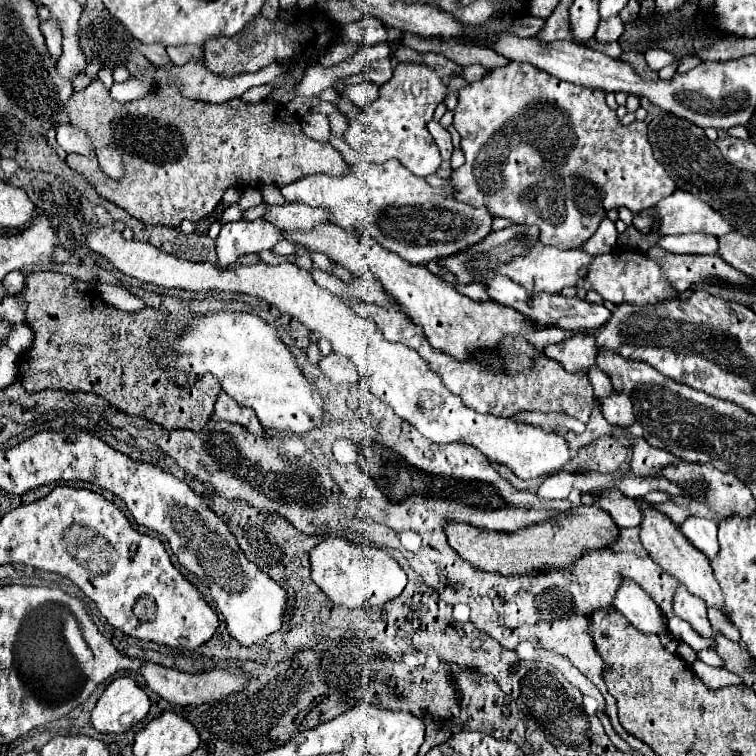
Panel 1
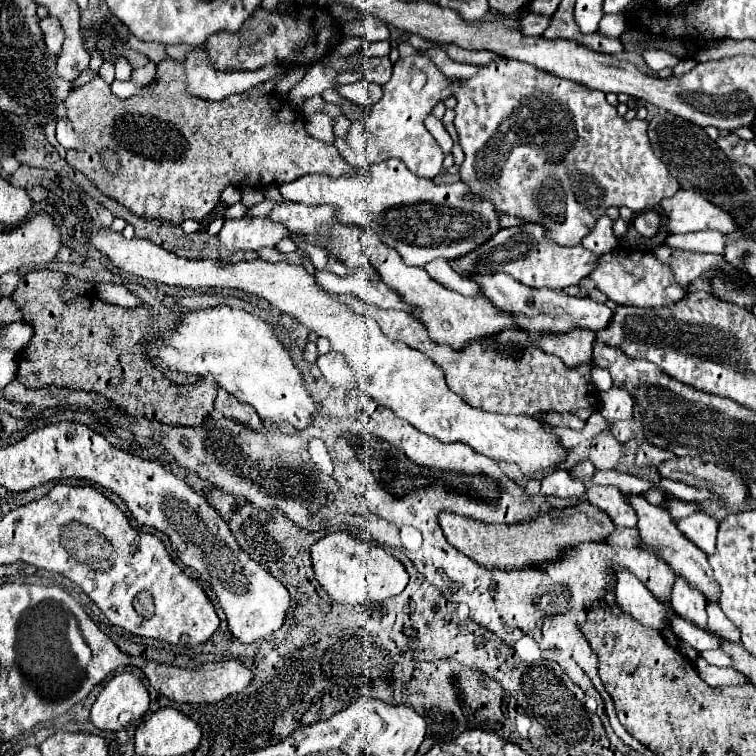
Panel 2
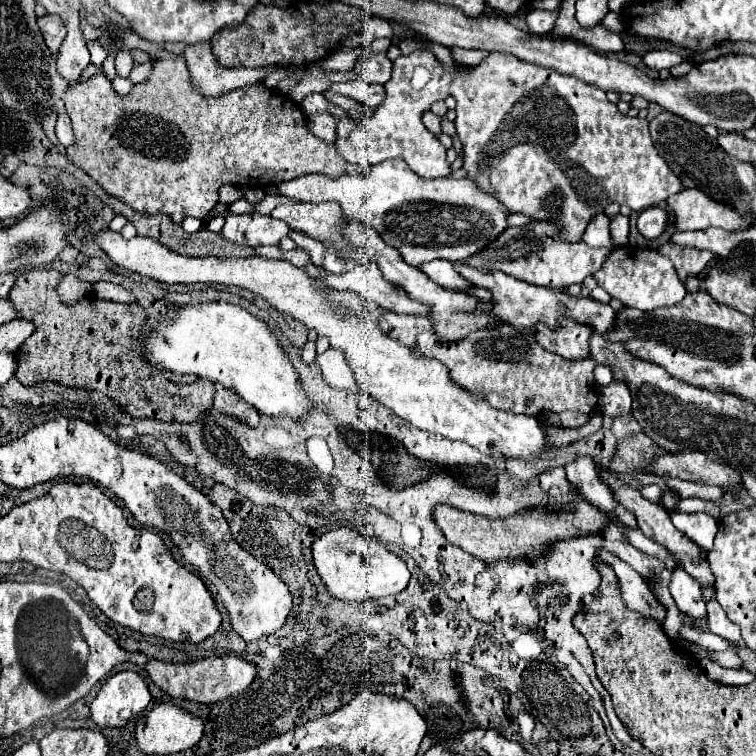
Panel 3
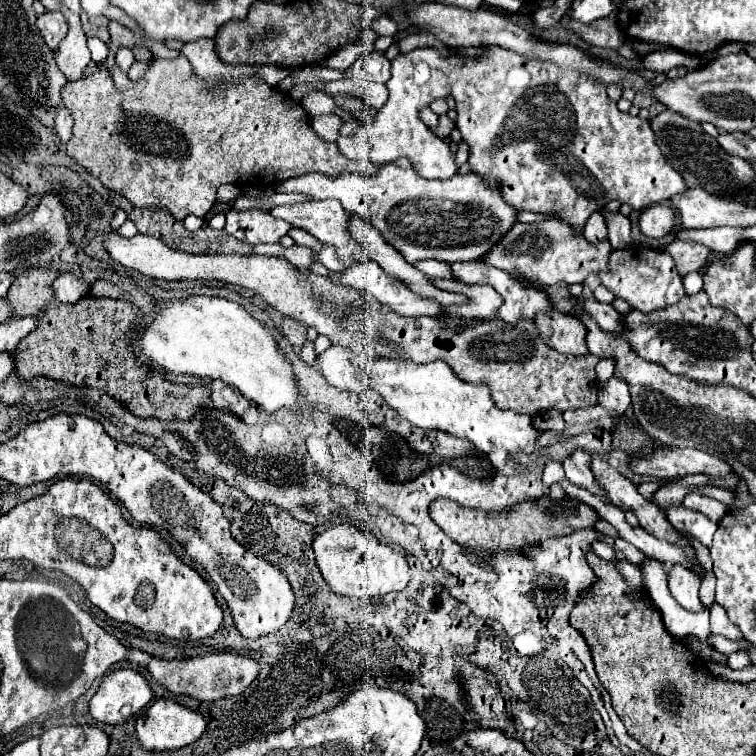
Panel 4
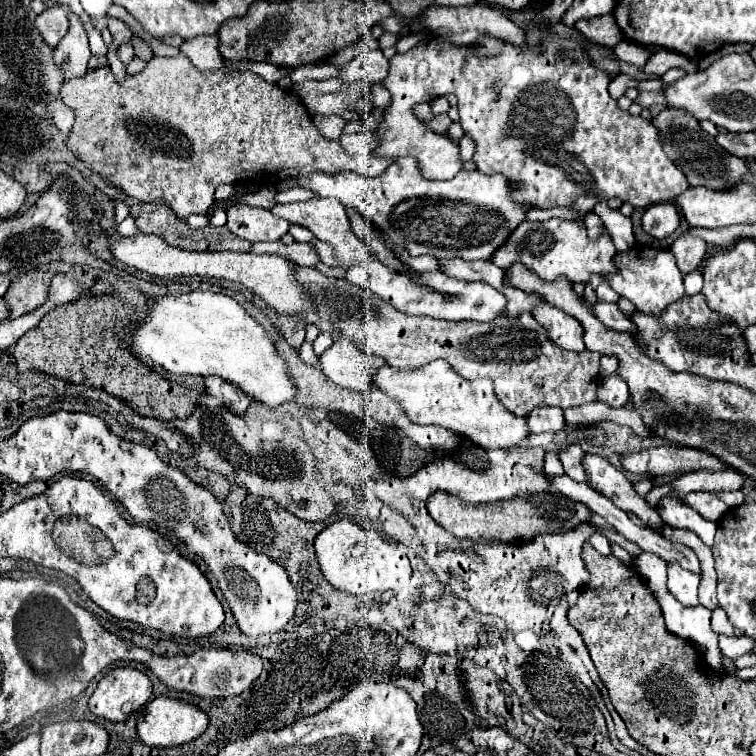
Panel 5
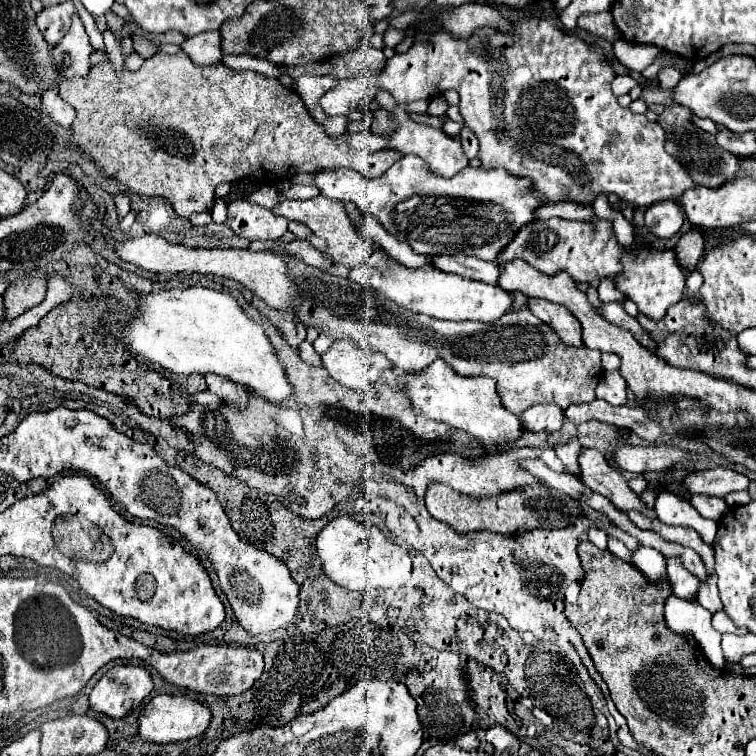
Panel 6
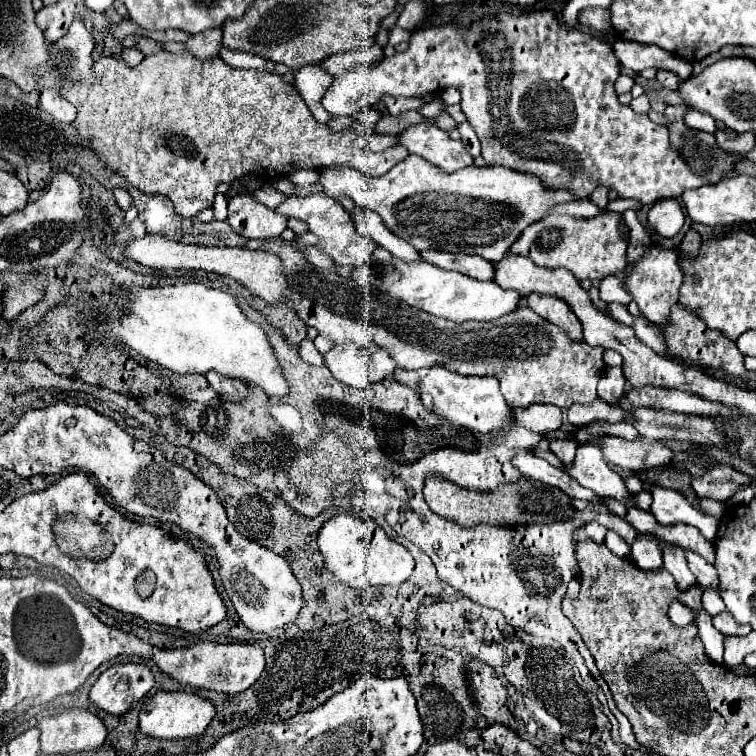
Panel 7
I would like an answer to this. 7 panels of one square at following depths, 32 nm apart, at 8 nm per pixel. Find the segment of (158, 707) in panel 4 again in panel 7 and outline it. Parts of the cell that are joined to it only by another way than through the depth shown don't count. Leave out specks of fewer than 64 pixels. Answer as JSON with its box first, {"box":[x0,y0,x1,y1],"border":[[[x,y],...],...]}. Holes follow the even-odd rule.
{"box":[140,692,216,740],"border":[[[156,692],[144,702],[140,710],[140,730],[146,736],[168,738],[168,740],[198,736],[208,728],[214,714],[216,714],[216,706],[204,696],[192,692]]]}

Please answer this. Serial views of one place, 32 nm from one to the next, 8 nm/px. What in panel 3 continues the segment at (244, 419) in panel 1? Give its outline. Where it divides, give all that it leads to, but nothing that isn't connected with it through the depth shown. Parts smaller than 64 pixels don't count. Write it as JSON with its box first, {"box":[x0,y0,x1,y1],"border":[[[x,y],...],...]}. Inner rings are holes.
{"box":[214,384,250,420],"border":[[[214,384],[214,410],[228,414],[228,416],[236,416],[238,420],[246,418],[246,412],[250,410],[250,404],[244,402],[236,392],[232,392],[230,388],[224,388],[222,384]]]}

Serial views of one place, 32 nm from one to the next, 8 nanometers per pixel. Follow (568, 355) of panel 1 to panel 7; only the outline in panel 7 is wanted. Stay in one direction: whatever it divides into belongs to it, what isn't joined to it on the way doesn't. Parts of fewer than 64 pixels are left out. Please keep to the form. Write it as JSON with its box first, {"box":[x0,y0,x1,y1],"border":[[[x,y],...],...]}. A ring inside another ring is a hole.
{"box":[526,292,582,340],"border":[[[532,292],[532,294],[526,296],[526,304],[536,314],[544,316],[546,320],[552,320],[554,324],[560,324],[562,328],[568,328],[568,336],[572,336],[572,340],[578,340],[578,336],[582,336],[580,320],[576,318],[572,308],[562,298]]]}

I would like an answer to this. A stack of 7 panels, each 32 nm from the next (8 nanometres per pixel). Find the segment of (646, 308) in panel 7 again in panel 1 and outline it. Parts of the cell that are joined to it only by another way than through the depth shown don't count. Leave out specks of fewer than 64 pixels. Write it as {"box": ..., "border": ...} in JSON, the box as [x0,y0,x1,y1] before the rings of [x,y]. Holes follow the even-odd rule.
{"box":[586,250,680,306],"border":[[[614,250],[608,254],[596,256],[592,260],[592,268],[588,270],[586,278],[590,280],[592,288],[604,296],[604,300],[614,304],[648,306],[648,304],[658,304],[680,296],[680,292],[662,274],[660,266],[654,260],[646,258],[642,252],[634,252],[634,250]]]}

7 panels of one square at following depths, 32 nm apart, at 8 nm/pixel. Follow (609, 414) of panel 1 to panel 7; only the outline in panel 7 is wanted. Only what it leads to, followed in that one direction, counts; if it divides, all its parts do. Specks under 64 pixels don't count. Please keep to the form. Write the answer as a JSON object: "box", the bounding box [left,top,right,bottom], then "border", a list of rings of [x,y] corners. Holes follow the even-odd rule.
{"box":[598,366,626,400],"border":[[[622,366],[604,368],[600,382],[598,382],[598,398],[602,400],[618,400],[618,396],[624,394],[626,378],[622,372]]]}

